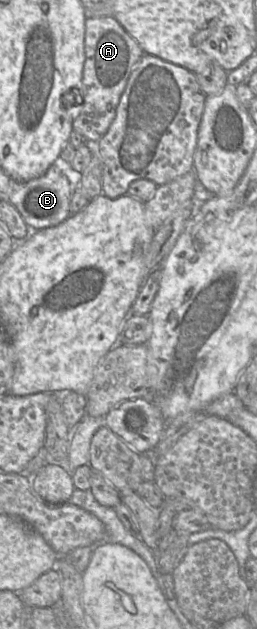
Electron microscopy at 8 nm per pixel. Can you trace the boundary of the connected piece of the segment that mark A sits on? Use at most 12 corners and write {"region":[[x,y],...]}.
{"region":[[112,16],[86,19],[83,105],[98,142],[144,52]]}

